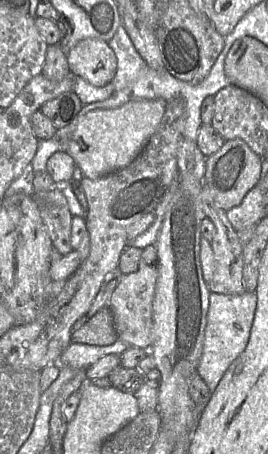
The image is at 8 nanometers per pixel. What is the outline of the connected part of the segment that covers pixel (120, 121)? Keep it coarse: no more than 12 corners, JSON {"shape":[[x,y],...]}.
{"shape":[[164,99],[78,117],[64,139],[85,178],[131,164],[157,131]]}

